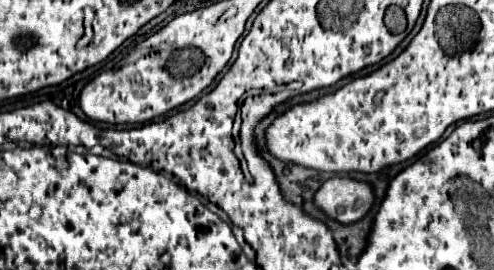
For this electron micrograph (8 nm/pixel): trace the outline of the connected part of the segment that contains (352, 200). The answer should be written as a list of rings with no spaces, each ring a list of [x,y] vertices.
[[[331,178],[317,190],[313,204],[339,224],[353,224],[369,212],[373,204],[373,190],[365,182]]]

